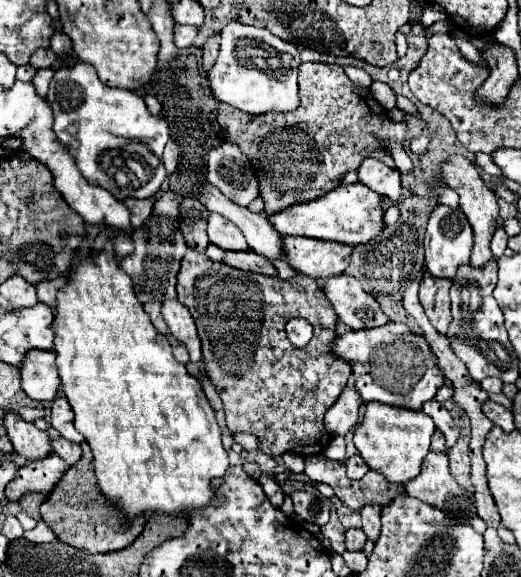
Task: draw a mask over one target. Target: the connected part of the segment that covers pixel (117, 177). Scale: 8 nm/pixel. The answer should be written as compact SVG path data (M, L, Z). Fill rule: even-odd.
M75 63L73 67L55 71L47 101L53 107L53 131L57 133L57 139L69 149L79 171L89 181L95 181L119 201L129 197L147 199L159 191L167 175L165 171L153 171L155 163L151 163L153 159L149 159L149 153L151 157L161 157L163 147L169 141L169 127L159 115L149 113L141 95L119 87L107 87L99 81L97 71L91 65ZM137 155L143 157L143 165L147 167L143 175L127 167L127 159L135 159Z

